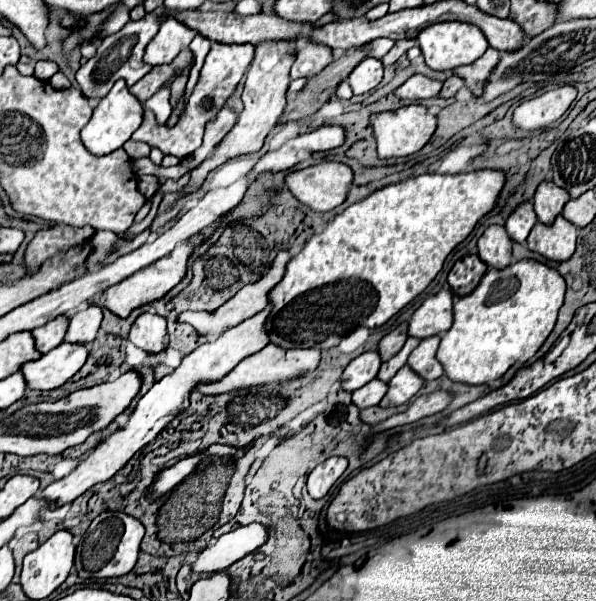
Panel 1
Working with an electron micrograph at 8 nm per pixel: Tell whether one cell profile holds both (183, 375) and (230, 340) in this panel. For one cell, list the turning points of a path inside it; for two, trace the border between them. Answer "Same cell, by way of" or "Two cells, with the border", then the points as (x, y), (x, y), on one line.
Same cell, by way of (206, 362)

